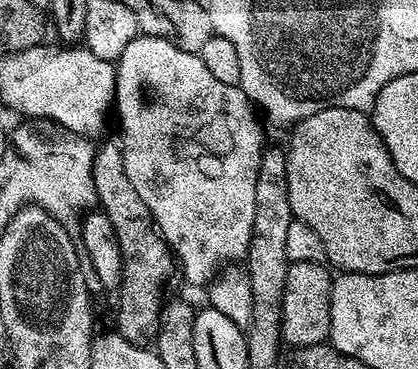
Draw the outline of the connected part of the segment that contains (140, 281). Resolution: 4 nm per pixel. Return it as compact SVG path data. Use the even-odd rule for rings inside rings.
M115 141L97 147L92 160L92 180L101 211L112 222L121 248L122 282L117 293L116 330L128 342L149 345L158 332L164 302L162 288L176 268L173 252L155 228L147 203L128 180L122 150Z

